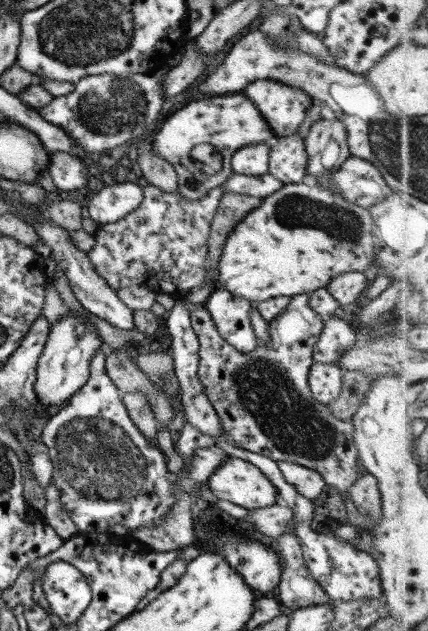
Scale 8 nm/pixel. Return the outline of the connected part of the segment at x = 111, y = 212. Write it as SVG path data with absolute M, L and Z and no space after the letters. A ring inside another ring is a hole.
M129 181L101 184L96 192L85 194L83 211L96 224L112 224L135 210L142 197L142 185Z

